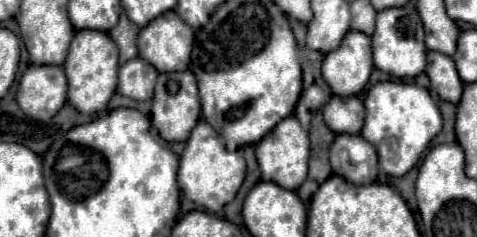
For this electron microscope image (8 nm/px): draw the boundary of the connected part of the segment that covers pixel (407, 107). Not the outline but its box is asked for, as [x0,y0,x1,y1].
[361,82,441,176]

